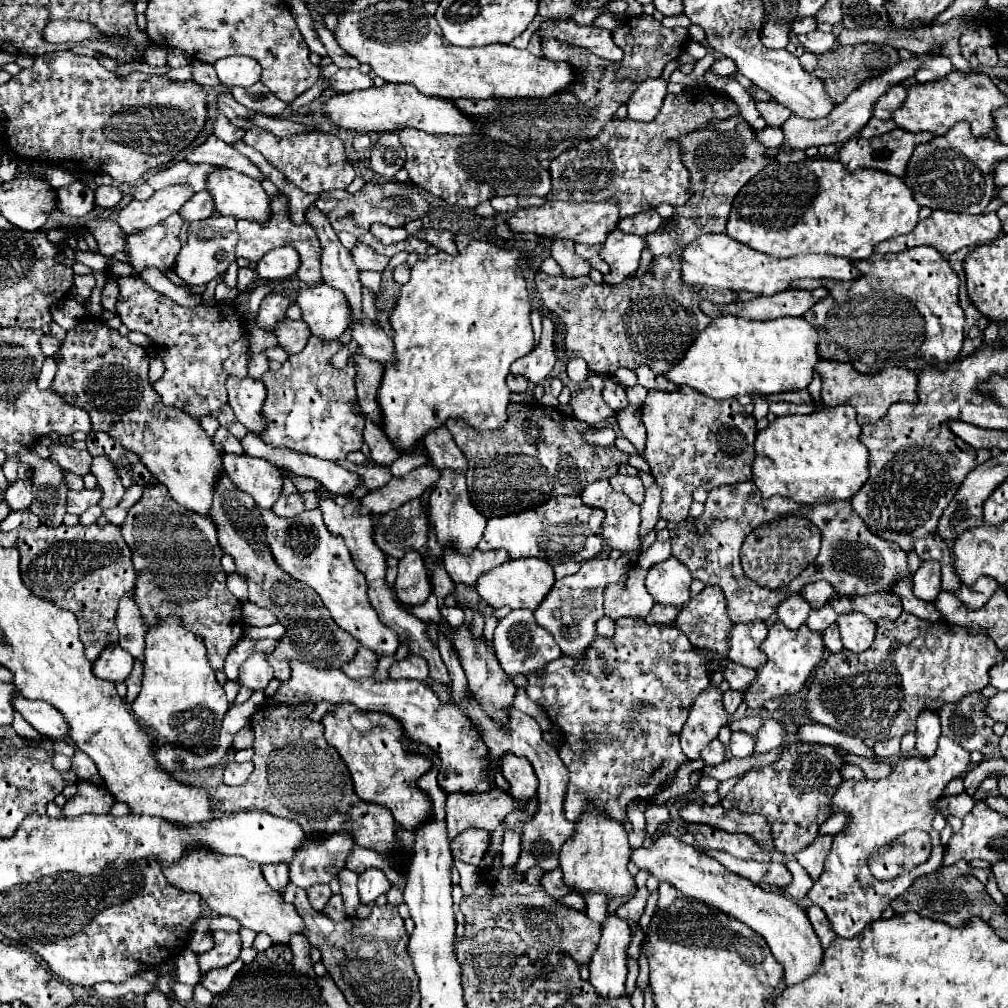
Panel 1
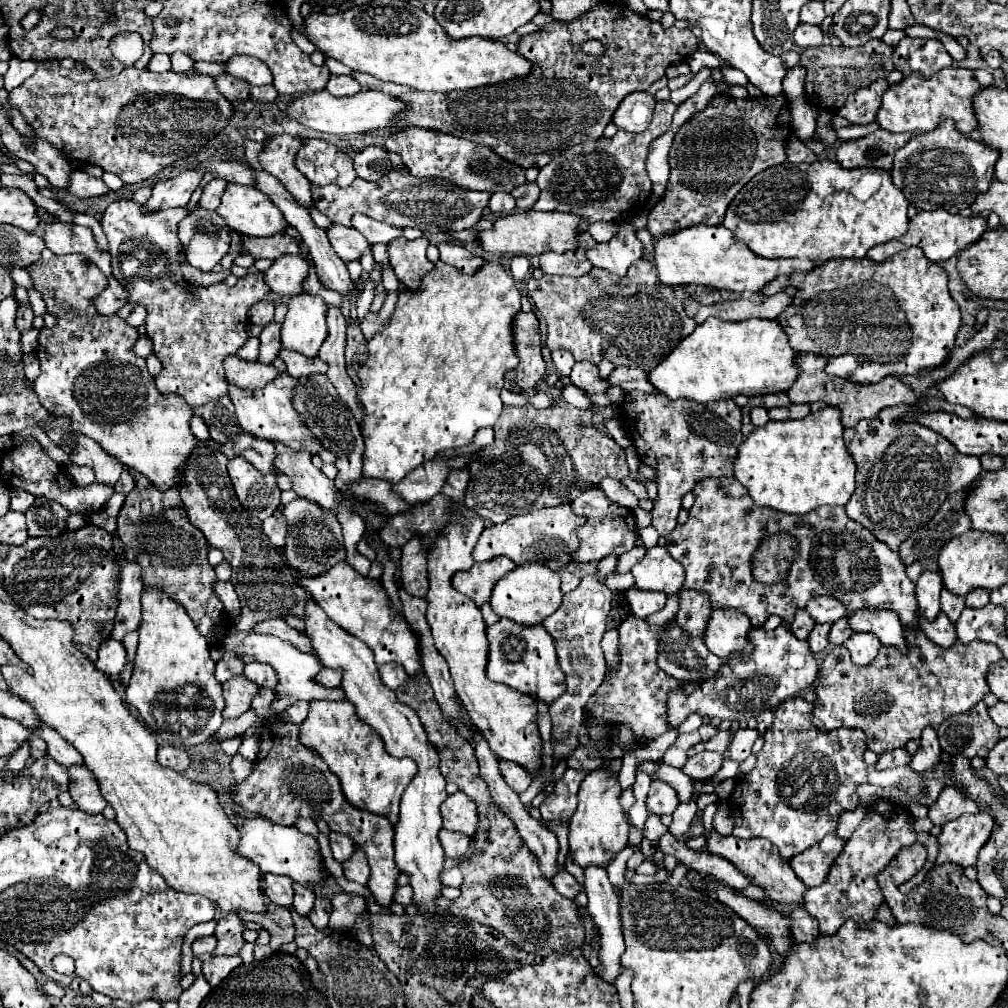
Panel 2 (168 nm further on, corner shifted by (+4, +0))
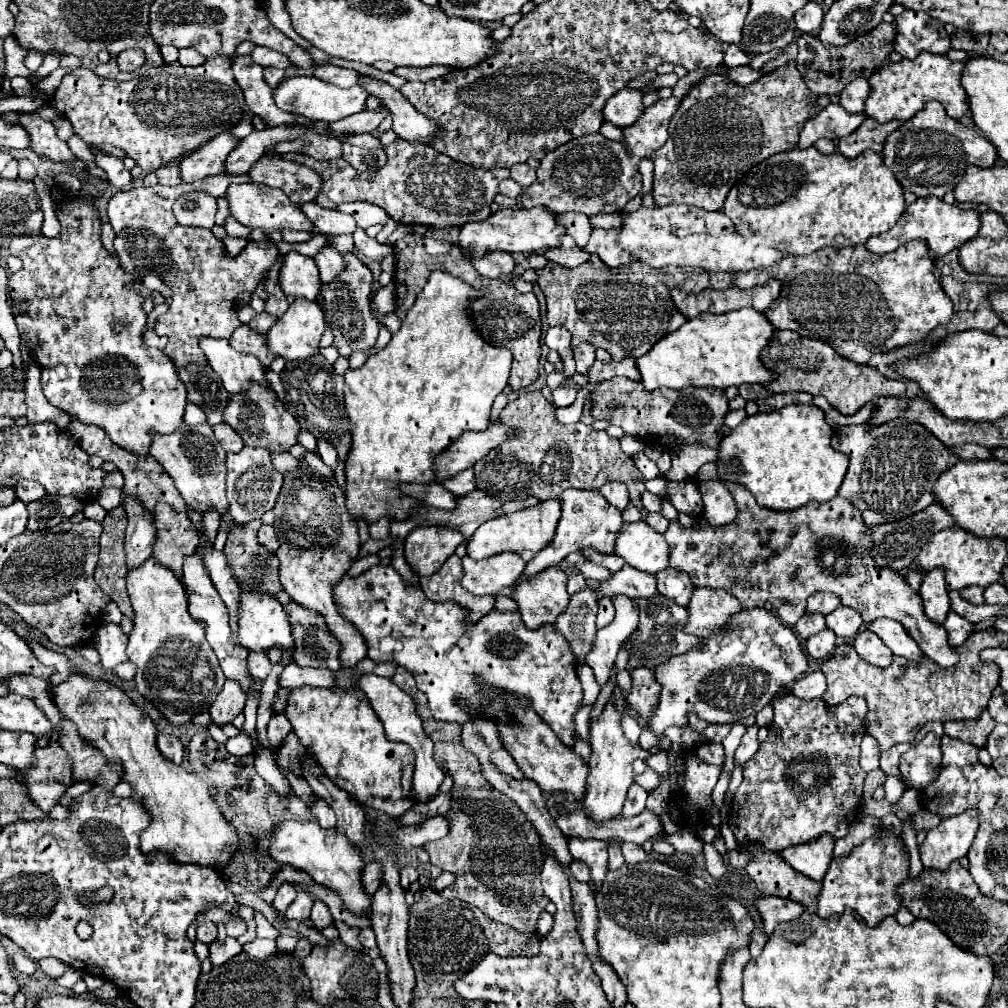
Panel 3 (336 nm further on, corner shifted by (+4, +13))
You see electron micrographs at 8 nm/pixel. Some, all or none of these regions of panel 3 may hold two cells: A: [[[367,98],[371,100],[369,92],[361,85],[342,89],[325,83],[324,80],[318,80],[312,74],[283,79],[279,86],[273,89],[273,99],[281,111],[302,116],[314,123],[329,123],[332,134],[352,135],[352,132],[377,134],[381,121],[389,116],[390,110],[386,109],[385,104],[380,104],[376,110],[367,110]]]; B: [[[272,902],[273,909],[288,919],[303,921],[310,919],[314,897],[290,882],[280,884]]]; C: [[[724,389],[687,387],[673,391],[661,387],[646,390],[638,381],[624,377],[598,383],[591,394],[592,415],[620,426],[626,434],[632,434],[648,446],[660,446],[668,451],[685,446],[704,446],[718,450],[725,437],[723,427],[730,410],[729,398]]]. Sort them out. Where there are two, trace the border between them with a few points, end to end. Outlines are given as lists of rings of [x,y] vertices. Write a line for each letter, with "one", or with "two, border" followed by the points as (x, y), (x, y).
A: two, border (365, 109), (353, 112), (329, 123)
B: two, border (299, 888), (292, 901), (284, 914)
C: one

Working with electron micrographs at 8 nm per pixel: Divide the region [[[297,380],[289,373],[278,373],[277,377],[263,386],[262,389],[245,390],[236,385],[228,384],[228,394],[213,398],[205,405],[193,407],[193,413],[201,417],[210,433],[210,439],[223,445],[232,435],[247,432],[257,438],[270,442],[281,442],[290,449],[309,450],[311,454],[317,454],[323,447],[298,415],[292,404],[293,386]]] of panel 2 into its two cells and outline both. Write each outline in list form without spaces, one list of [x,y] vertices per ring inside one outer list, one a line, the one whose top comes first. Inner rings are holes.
[[[284,372],[278,373],[277,377],[262,389],[245,390],[228,384],[228,396],[235,407],[237,422],[242,432],[270,442],[281,442],[290,449],[309,450],[311,454],[317,454],[323,447],[303,425],[300,415],[292,404],[293,386],[297,384],[297,380]]]
[[[228,394],[213,398],[205,405],[192,408],[193,413],[201,417],[210,433],[210,439],[223,445],[232,435],[240,434],[235,407]]]

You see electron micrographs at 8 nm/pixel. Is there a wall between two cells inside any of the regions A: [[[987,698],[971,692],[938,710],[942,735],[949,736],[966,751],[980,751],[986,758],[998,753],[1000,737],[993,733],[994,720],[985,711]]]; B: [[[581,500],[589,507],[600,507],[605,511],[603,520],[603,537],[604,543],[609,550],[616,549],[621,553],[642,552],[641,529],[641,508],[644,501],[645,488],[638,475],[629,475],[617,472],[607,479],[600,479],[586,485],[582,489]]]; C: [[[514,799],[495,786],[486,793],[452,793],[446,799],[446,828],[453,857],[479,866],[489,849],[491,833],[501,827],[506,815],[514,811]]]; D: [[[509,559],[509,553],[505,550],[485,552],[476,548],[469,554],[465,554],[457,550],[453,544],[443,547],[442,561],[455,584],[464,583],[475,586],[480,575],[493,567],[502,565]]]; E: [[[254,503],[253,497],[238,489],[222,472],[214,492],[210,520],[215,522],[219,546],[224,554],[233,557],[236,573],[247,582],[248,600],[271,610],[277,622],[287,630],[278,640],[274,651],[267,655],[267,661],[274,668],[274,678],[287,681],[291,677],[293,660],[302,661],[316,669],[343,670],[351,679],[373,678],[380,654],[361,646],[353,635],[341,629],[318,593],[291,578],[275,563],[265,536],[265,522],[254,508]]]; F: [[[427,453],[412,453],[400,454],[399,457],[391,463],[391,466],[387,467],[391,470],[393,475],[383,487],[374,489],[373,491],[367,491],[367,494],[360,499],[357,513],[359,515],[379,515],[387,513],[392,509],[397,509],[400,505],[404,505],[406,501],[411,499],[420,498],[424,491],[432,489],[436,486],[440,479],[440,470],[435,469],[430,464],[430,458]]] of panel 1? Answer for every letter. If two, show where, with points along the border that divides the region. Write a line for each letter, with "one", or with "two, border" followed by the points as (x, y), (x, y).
A: one
B: two, border (609, 480), (608, 482), (613, 488), (623, 492), (639, 506)
C: two, border (489, 832), (483, 828), (470, 827), (462, 831), (450, 842)
D: one
E: two, border (360, 645), (354, 657), (342, 669)
F: two, border (429, 464), (417, 466), (401, 476), (393, 477)

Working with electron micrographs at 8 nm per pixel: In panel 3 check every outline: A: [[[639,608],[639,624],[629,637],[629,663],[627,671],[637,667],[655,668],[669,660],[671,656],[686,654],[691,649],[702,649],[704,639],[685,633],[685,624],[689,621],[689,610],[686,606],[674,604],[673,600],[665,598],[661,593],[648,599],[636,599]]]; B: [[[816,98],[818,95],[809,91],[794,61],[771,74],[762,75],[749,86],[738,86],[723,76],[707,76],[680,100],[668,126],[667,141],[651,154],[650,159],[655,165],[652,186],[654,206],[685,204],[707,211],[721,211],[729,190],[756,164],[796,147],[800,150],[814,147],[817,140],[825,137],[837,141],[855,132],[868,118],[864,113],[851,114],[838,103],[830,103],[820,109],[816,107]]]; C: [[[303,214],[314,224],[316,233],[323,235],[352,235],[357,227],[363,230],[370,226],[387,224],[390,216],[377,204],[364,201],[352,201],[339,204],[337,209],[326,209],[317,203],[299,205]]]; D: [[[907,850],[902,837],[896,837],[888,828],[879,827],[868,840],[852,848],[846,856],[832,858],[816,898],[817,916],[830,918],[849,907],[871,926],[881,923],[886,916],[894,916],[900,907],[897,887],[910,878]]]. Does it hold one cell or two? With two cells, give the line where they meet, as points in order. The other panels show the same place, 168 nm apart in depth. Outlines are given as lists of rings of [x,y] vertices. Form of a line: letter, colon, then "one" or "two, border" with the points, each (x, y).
A: one
B: two, border (820, 111), (813, 114), (804, 123), (799, 132), (796, 146)
C: two, border (336, 209), (348, 214), (358, 226)
D: one

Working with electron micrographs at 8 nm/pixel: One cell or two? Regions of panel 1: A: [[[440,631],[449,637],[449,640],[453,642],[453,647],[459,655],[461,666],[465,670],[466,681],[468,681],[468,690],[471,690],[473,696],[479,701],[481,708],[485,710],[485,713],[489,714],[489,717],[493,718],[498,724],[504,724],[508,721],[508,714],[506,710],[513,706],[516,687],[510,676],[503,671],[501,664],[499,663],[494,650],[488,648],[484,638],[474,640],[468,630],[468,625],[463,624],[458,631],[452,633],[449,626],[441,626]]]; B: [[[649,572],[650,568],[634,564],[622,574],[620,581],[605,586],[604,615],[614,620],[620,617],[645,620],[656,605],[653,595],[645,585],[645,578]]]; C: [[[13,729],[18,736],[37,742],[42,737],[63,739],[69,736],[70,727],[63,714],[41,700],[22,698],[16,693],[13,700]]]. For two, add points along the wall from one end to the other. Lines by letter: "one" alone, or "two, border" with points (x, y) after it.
A: one
B: one
C: two, border (14, 710), (28, 723), (42, 736)

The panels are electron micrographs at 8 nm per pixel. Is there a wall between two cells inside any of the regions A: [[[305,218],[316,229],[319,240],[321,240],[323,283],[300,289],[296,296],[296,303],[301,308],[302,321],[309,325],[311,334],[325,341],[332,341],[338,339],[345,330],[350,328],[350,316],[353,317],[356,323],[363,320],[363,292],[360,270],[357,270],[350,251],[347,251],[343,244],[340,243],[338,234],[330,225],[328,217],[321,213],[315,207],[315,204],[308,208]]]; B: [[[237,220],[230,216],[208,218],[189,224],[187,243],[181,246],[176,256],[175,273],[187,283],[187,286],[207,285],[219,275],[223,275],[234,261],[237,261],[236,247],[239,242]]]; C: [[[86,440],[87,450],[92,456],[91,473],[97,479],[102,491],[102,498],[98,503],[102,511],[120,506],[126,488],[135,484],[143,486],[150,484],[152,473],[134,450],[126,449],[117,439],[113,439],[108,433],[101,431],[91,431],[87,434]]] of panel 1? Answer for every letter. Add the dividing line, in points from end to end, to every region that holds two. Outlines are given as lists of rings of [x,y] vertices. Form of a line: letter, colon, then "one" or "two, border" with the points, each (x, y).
A: two, border (323, 282), (344, 294), (348, 301), (351, 315)
B: one
C: two, border (92, 458), (95, 455), (103, 455), (110, 462), (125, 488)

